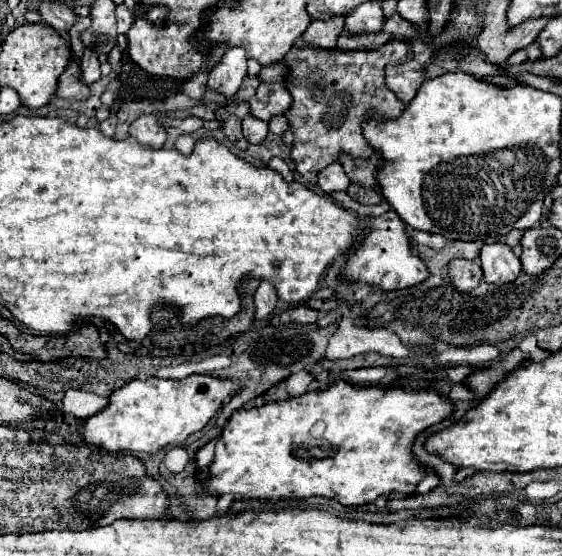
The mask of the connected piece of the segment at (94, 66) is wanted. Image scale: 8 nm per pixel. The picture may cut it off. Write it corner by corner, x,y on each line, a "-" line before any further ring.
92,49
84,51
80,63
82,63
82,79
84,79
84,83
90,85
90,83
100,79
100,61
98,61
98,55

